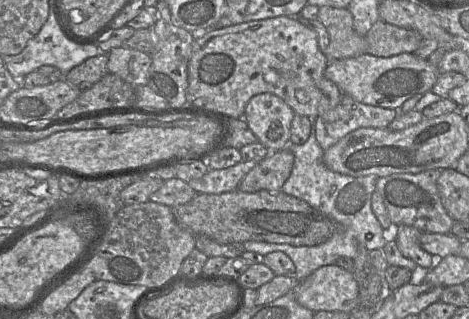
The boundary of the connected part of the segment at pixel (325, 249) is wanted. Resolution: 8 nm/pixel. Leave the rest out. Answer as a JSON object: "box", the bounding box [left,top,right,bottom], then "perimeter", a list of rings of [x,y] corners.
{"box":[244,117,394,282],"perimeter":[[[309,117],[311,131],[308,140],[303,144],[294,144],[289,142],[284,149],[289,149],[294,155],[293,167],[290,176],[282,186],[282,191],[288,195],[295,196],[309,203],[323,215],[331,218],[338,225],[338,231],[327,241],[315,246],[293,246],[289,244],[268,243],[260,241],[244,242],[244,249],[259,253],[263,256],[273,251],[282,251],[293,261],[295,265],[295,277],[299,282],[305,280],[315,270],[321,266],[333,265],[335,260],[341,256],[354,258],[358,252],[358,242],[365,246],[367,251],[382,250],[388,240],[394,240],[394,230],[387,234],[376,218],[371,207],[372,194],[376,189],[376,182],[379,177],[374,175],[353,177],[331,171],[323,162],[324,150],[316,139],[316,117]]]}

